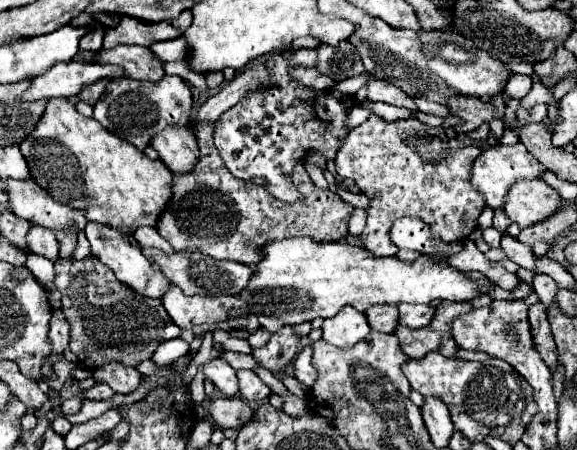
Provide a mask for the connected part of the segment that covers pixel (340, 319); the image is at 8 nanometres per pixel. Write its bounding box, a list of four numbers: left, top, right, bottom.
[321,307,371,347]

